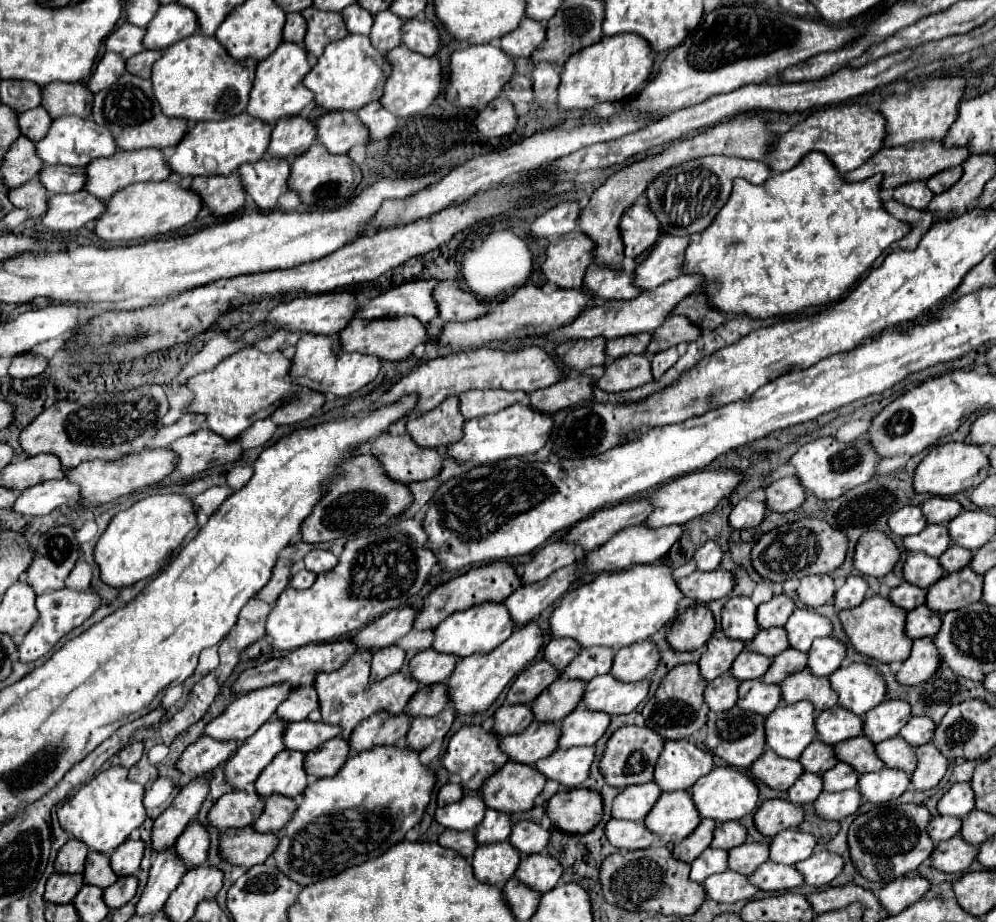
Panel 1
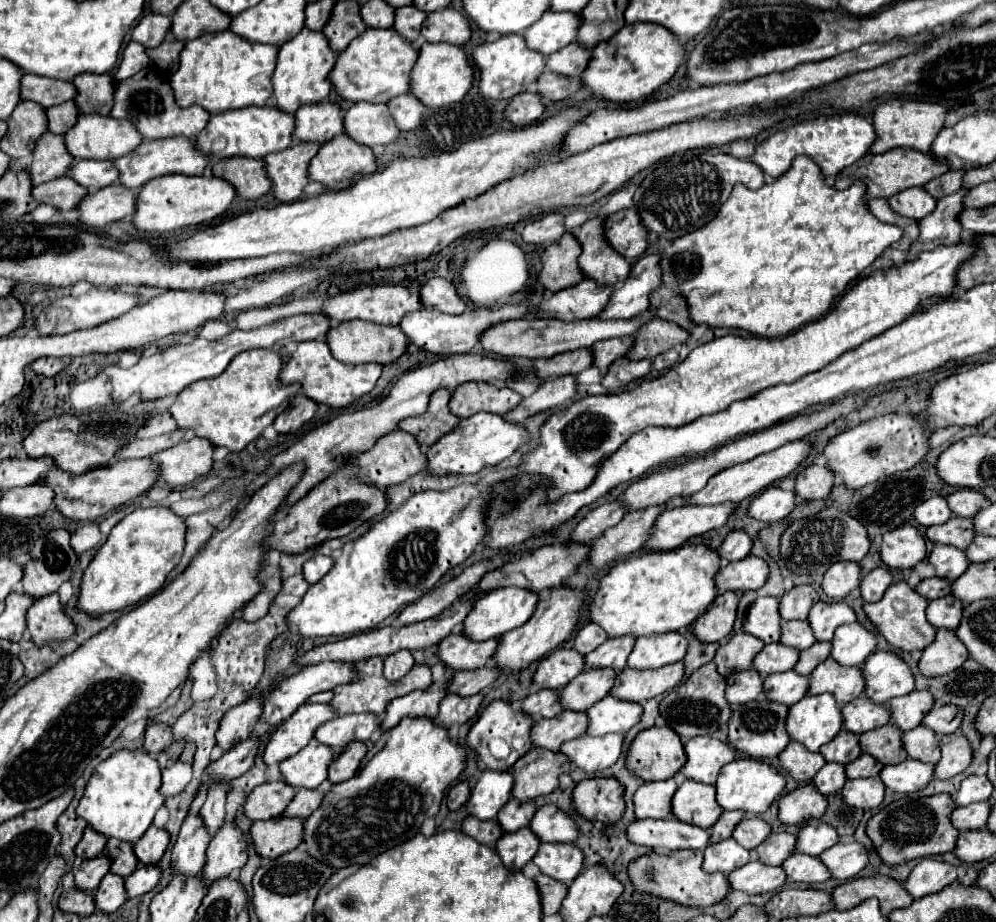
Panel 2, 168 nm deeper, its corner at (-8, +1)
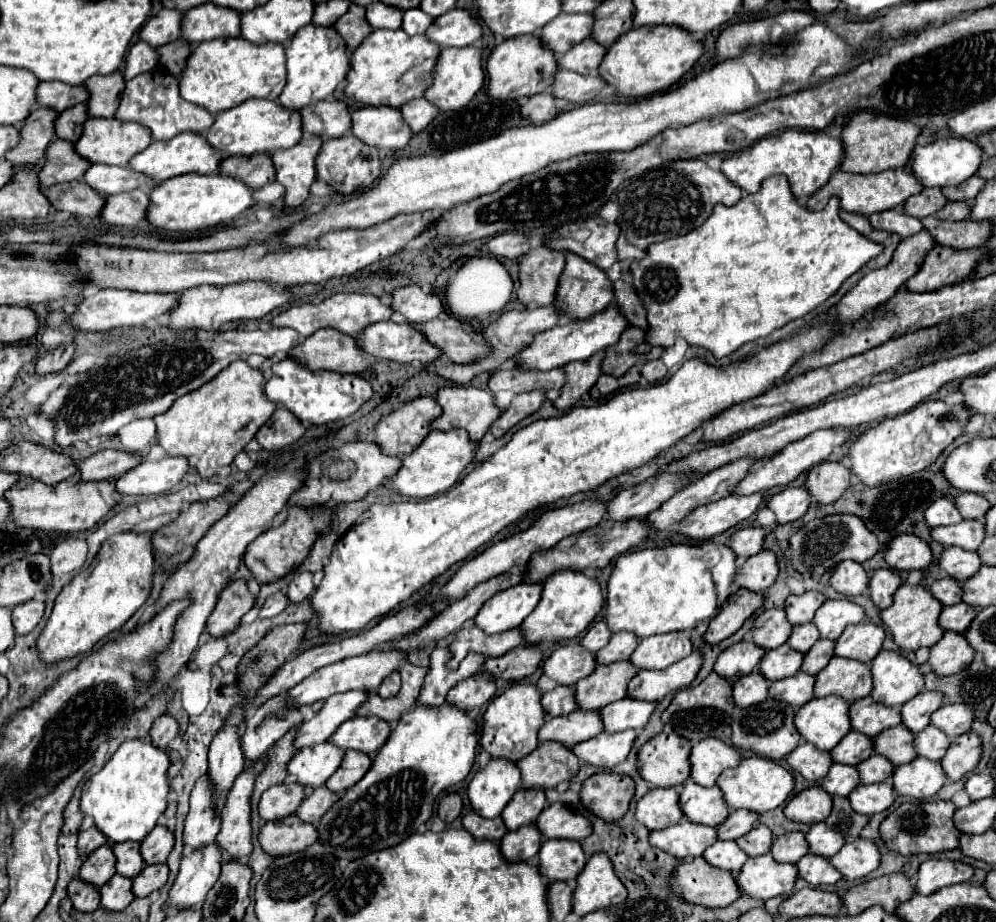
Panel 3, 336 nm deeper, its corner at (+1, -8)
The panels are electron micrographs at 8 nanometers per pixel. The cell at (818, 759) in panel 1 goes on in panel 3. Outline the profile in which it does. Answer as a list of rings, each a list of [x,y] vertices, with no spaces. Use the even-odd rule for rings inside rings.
[[[850,731],[832,751],[830,757],[834,763],[842,763],[842,765],[858,765],[864,759],[868,759],[872,755],[872,739],[858,733],[858,731]]]

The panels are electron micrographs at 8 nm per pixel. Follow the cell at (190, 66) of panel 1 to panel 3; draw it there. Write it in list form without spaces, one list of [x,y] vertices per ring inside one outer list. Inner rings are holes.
[[[240,37],[204,41],[194,47],[190,57],[186,59],[186,69],[182,71],[178,83],[180,97],[208,109],[208,113],[212,115],[228,111],[248,99],[274,101],[286,83],[284,61],[284,47],[278,43],[250,45]]]

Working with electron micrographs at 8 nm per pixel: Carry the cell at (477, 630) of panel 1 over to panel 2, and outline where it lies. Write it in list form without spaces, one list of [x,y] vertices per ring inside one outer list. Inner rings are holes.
[[[497,588],[491,590],[489,594],[485,594],[469,612],[469,616],[463,622],[463,632],[471,638],[471,640],[489,640],[489,638],[497,638],[503,636],[505,632],[525,624],[537,606],[539,594],[533,590],[523,590],[523,588]]]

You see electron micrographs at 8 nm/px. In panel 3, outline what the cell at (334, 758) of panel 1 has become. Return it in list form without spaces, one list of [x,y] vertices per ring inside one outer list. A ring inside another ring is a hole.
[[[346,751],[338,771],[324,785],[330,791],[342,795],[344,789],[352,787],[354,783],[358,783],[364,777],[364,773],[370,769],[370,763],[372,761],[370,761],[370,757],[366,753],[362,753],[362,751]]]

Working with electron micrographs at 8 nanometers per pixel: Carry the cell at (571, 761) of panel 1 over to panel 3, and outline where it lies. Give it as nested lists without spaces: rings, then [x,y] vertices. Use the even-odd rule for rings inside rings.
[[[620,731],[620,733],[600,733],[588,741],[582,741],[572,747],[572,753],[586,765],[612,769],[626,759],[630,747],[636,739],[636,731]]]

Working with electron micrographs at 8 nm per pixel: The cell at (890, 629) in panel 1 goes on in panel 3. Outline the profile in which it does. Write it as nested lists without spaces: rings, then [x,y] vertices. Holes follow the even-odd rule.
[[[902,585],[894,593],[894,601],[888,609],[880,611],[880,619],[888,633],[892,635],[892,641],[904,649],[904,651],[916,651],[920,647],[934,647],[936,641],[942,637],[942,629],[938,629],[938,615],[942,611],[942,605],[930,595],[930,591],[922,585]]]

